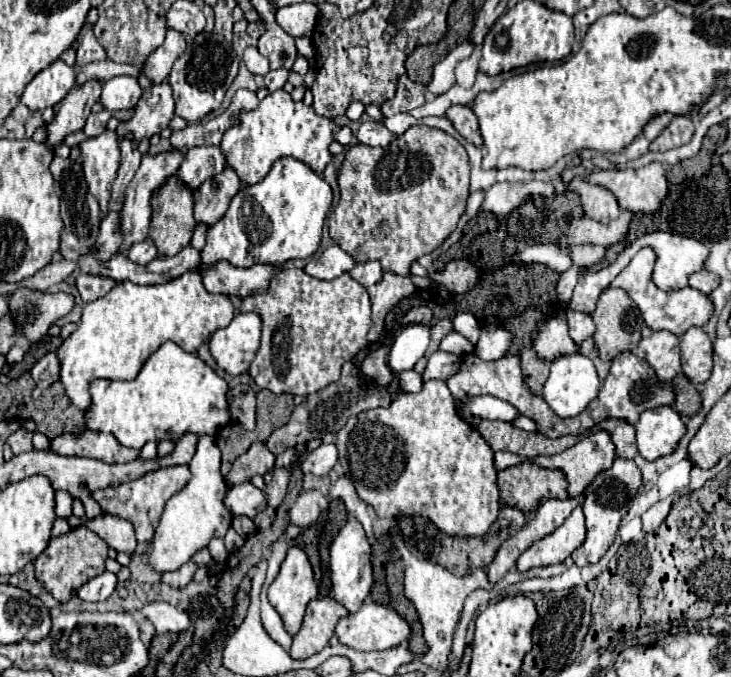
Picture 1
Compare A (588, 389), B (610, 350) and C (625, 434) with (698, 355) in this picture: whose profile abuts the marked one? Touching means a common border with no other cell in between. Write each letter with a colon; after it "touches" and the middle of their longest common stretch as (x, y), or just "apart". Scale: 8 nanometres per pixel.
A: apart
B: apart
C: apart

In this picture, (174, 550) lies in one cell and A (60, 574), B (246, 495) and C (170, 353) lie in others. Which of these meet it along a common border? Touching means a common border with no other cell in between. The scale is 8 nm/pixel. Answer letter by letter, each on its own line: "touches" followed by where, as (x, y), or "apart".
A: apart
B: touches (225, 505)
C: touches (206, 433)

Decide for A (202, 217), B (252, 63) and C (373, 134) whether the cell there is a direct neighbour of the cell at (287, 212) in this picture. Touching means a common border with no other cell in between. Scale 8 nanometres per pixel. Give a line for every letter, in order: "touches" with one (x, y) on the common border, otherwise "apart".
A: touches (227, 208)
B: apart
C: apart

